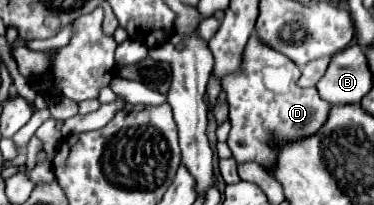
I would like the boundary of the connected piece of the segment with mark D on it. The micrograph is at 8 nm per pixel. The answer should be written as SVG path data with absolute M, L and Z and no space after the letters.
M255 31L241 55L241 67L223 77L221 85L229 103L229 149L237 163L255 161L265 171L271 171L277 159L277 143L299 141L315 135L327 121L331 103L319 97L317 89L301 89L297 85L301 71L285 55L263 43Z

